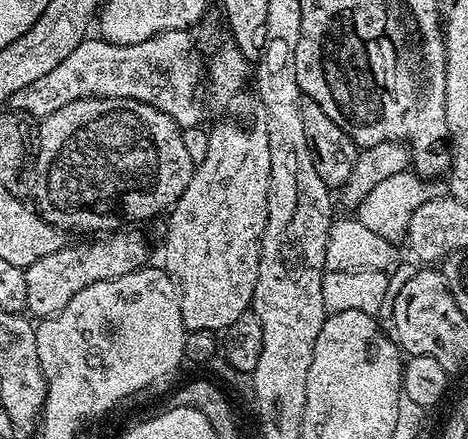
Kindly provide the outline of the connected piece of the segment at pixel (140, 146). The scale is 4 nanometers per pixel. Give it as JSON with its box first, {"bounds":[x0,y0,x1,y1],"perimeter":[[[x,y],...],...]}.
{"bounds":[34,97,193,235],"perimeter":[[[87,97],[74,103],[66,103],[66,107],[54,111],[54,115],[40,121],[40,146],[38,147],[38,159],[36,160],[34,205],[44,220],[49,221],[55,229],[61,231],[73,229],[76,233],[92,233],[88,235],[96,235],[101,231],[116,231],[121,228],[120,221],[146,221],[150,217],[158,216],[160,212],[163,214],[165,211],[171,210],[176,200],[182,195],[182,191],[186,191],[186,187],[192,178],[193,168],[190,155],[186,152],[184,134],[170,115],[166,115],[146,103],[138,103],[134,99]]]}

